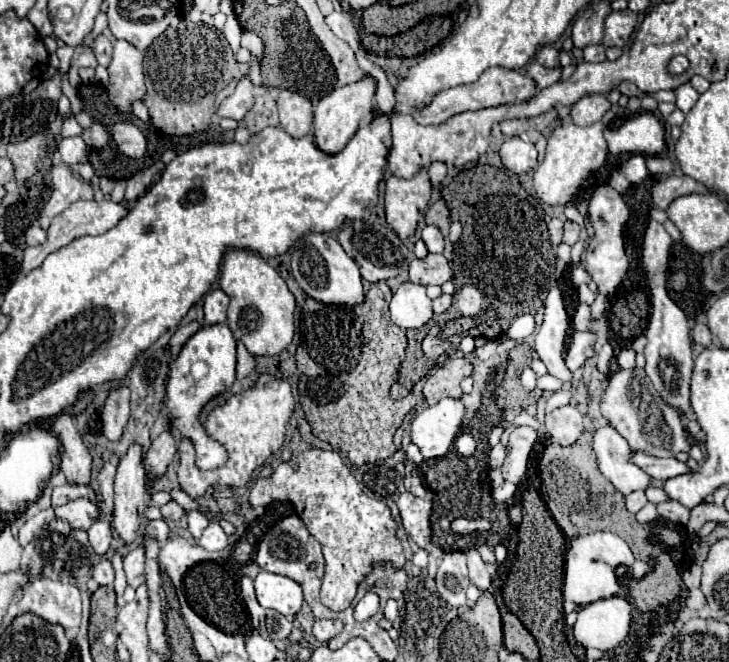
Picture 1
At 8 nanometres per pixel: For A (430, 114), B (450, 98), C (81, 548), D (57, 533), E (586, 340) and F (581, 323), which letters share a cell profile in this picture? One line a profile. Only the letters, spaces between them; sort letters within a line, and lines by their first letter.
A B
C D
E
F

